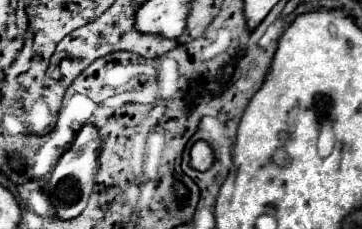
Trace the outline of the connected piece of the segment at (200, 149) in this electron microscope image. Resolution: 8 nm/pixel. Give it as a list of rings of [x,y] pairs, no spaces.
[[[197,140],[189,150],[189,166],[193,170],[205,172],[213,166],[213,162],[215,162],[215,154],[213,154],[211,146],[205,140]]]

